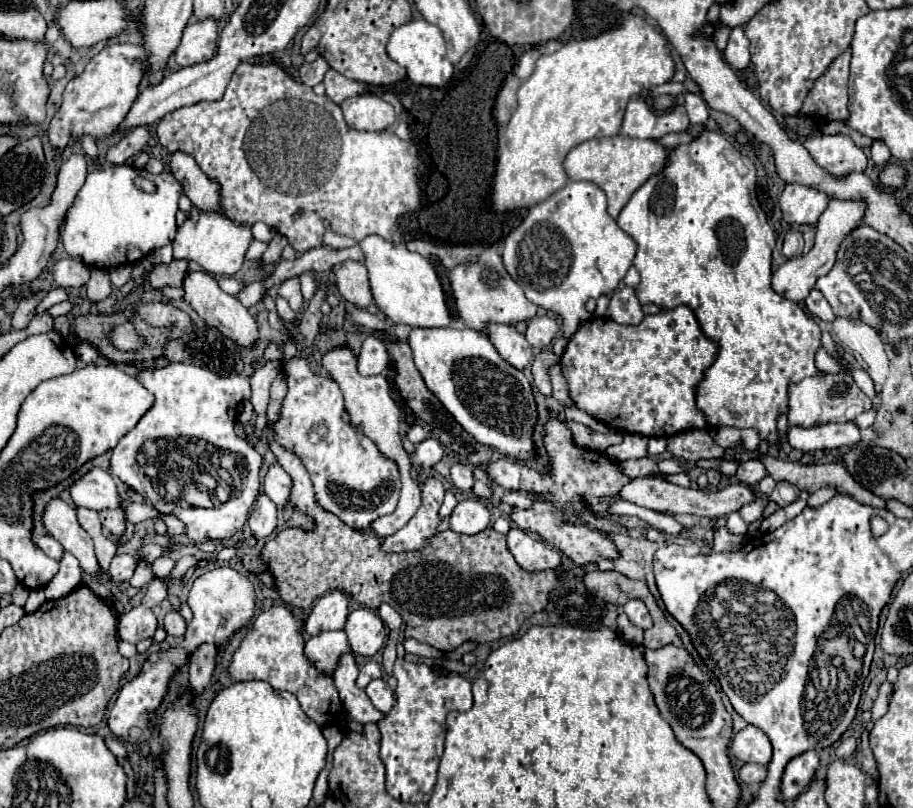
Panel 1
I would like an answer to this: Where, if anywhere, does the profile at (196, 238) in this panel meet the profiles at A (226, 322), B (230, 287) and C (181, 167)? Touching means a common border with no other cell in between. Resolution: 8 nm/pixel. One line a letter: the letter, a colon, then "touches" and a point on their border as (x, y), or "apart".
A: touches (206, 271)
B: touches (224, 275)
C: touches (205, 210)

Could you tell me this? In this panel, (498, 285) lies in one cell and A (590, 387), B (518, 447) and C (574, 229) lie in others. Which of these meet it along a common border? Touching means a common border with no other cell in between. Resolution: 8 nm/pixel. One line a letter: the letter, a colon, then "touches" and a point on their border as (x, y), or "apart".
A: apart
B: touches (476, 330)
C: touches (516, 282)

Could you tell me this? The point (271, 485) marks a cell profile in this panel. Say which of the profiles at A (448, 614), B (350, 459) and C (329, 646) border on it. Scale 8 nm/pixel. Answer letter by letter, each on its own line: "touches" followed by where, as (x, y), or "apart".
A: touches (289, 476)
B: apart
C: apart

